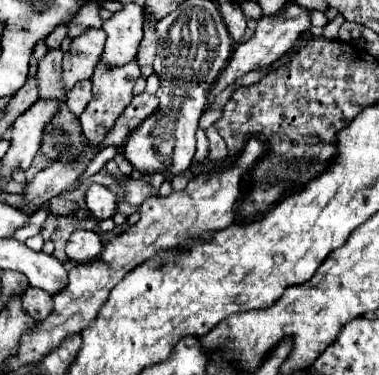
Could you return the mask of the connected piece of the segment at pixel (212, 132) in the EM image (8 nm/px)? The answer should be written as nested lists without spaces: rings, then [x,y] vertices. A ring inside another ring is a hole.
[[[210,127],[208,131],[206,131],[206,135],[208,135],[208,141],[210,141],[210,161],[222,161],[222,159],[226,159],[228,157],[228,151],[226,151],[226,143],[224,143],[224,139],[218,135],[218,131],[214,129],[214,127]]]

